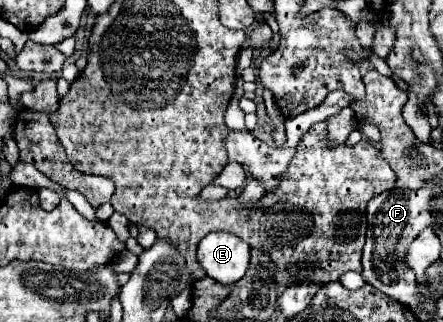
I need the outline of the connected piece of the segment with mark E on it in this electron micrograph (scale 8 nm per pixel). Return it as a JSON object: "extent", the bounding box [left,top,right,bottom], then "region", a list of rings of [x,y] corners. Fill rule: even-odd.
{"extent":[197,232,251,286],"region":[[[209,232],[197,248],[197,260],[213,280],[229,286],[247,272],[251,246],[231,232]]]}

